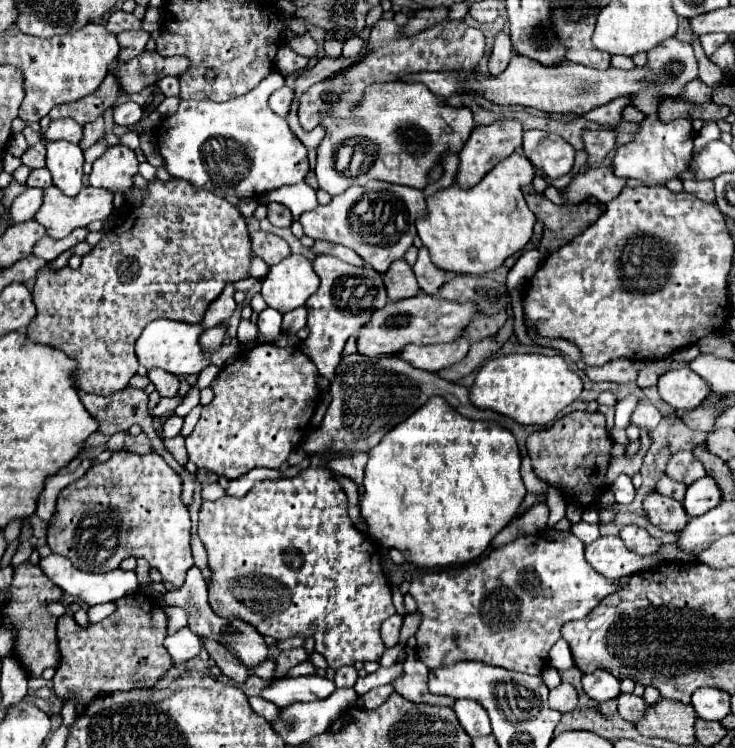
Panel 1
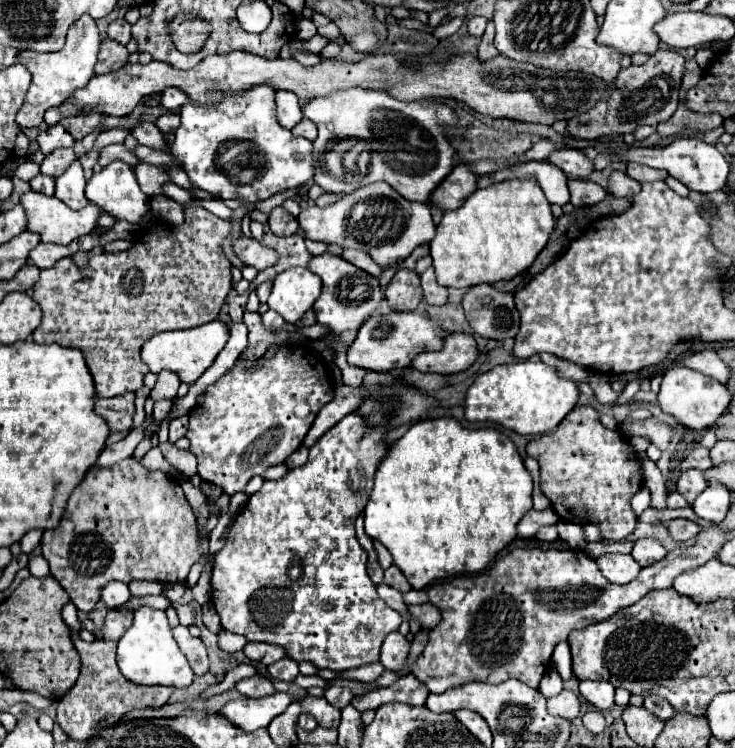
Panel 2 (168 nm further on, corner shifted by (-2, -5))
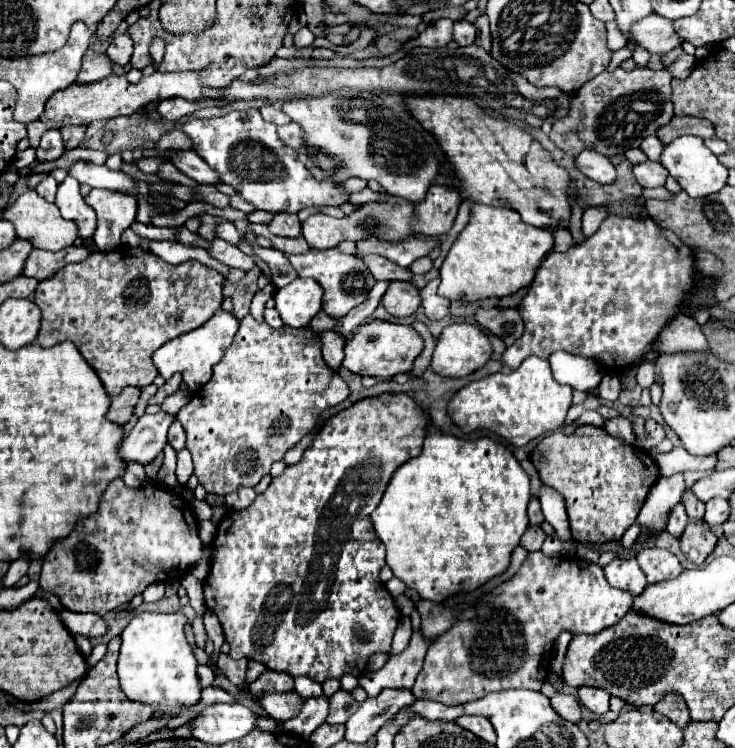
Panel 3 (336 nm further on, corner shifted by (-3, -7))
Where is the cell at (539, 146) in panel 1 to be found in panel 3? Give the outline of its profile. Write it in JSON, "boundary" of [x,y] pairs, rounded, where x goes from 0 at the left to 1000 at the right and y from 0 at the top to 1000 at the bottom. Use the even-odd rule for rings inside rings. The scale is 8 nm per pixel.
{"boundary":[[[796,201],[790,203],[785,211],[785,225],[801,235],[804,241],[815,243],[815,246],[831,246],[837,238],[839,238],[839,230],[837,230],[837,222],[831,219],[831,214],[810,201]]]}

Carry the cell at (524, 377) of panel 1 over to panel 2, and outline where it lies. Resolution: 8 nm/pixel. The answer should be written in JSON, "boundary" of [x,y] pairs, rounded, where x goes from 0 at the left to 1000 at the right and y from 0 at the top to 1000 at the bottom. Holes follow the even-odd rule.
{"boundary":[[[737,481],[672,489],[653,500],[634,524],[634,561],[675,564],[705,580],[732,583],[754,575],[786,537],[786,513],[754,497]]]}

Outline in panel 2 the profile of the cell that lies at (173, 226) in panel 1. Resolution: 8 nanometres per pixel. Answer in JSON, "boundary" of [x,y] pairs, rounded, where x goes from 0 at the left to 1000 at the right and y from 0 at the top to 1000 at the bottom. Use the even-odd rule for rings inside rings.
{"boundary":[[[269,270],[253,275],[250,281],[253,297],[245,305],[259,302],[253,310],[242,310],[239,302],[229,310],[215,310],[210,302],[196,310],[180,332],[169,337],[139,337],[133,342],[125,342],[120,356],[109,366],[109,374],[103,377],[109,390],[98,388],[98,345],[84,345],[68,361],[57,361],[54,374],[46,380],[46,401],[57,412],[57,430],[44,447],[46,457],[71,457],[93,465],[106,465],[114,473],[120,495],[128,505],[133,532],[152,532],[166,524],[185,524],[196,513],[196,500],[201,497],[201,489],[190,481],[193,460],[210,444],[250,441],[294,428],[307,401],[307,393],[316,385],[316,353],[302,334],[305,321],[316,310],[316,297],[291,289]]]}

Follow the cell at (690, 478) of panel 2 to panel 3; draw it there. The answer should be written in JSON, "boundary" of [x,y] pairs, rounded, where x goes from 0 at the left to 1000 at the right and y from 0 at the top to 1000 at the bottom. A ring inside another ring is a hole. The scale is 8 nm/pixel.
{"boundary":[[[940,655],[932,658],[929,663],[929,676],[935,679],[935,690],[937,695],[956,695],[956,687],[959,687],[959,674],[951,671]]]}

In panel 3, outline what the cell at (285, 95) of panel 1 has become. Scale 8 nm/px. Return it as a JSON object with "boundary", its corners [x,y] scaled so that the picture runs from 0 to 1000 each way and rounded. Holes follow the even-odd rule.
{"boundary":[[[369,139],[358,142],[352,150],[355,150],[358,160],[363,160],[363,163],[371,163],[371,166],[377,166],[377,168],[382,168],[382,166],[390,166],[390,163],[396,160],[396,158],[390,158],[390,152],[385,152],[385,147],[380,147],[380,144],[369,142]]]}

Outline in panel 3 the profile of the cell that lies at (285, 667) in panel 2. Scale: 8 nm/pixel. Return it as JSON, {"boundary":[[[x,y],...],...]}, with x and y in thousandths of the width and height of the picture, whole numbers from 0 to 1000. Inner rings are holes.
{"boundary":[[[363,896],[358,898],[341,917],[339,917],[339,925],[352,933],[363,925],[393,925],[399,922],[399,906],[393,901],[385,901],[385,898],[371,898],[371,896]]]}

